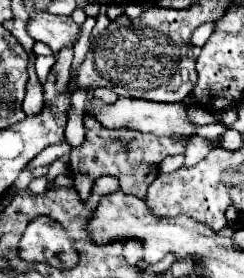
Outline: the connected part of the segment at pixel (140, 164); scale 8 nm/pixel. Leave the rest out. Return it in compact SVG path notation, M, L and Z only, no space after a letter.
M92 115L84 117L84 129L86 129L84 143L74 147L70 153L70 173L74 177L74 189L78 191L82 201L90 197L94 179L102 175L122 177L122 191L144 199L148 185L158 175L160 161L168 155L182 155L192 139L192 137L184 137L184 141L172 141L172 137L152 137L134 131L108 131Z

